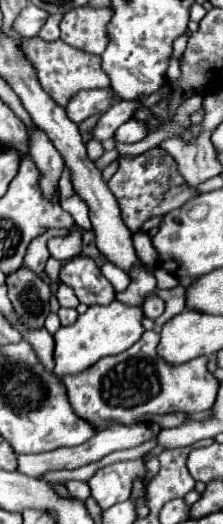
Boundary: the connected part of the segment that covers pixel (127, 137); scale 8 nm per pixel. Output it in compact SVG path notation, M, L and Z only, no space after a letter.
M131 119L129 123L121 125L115 133L115 139L119 143L137 143L149 133L149 123L139 123L139 119Z

